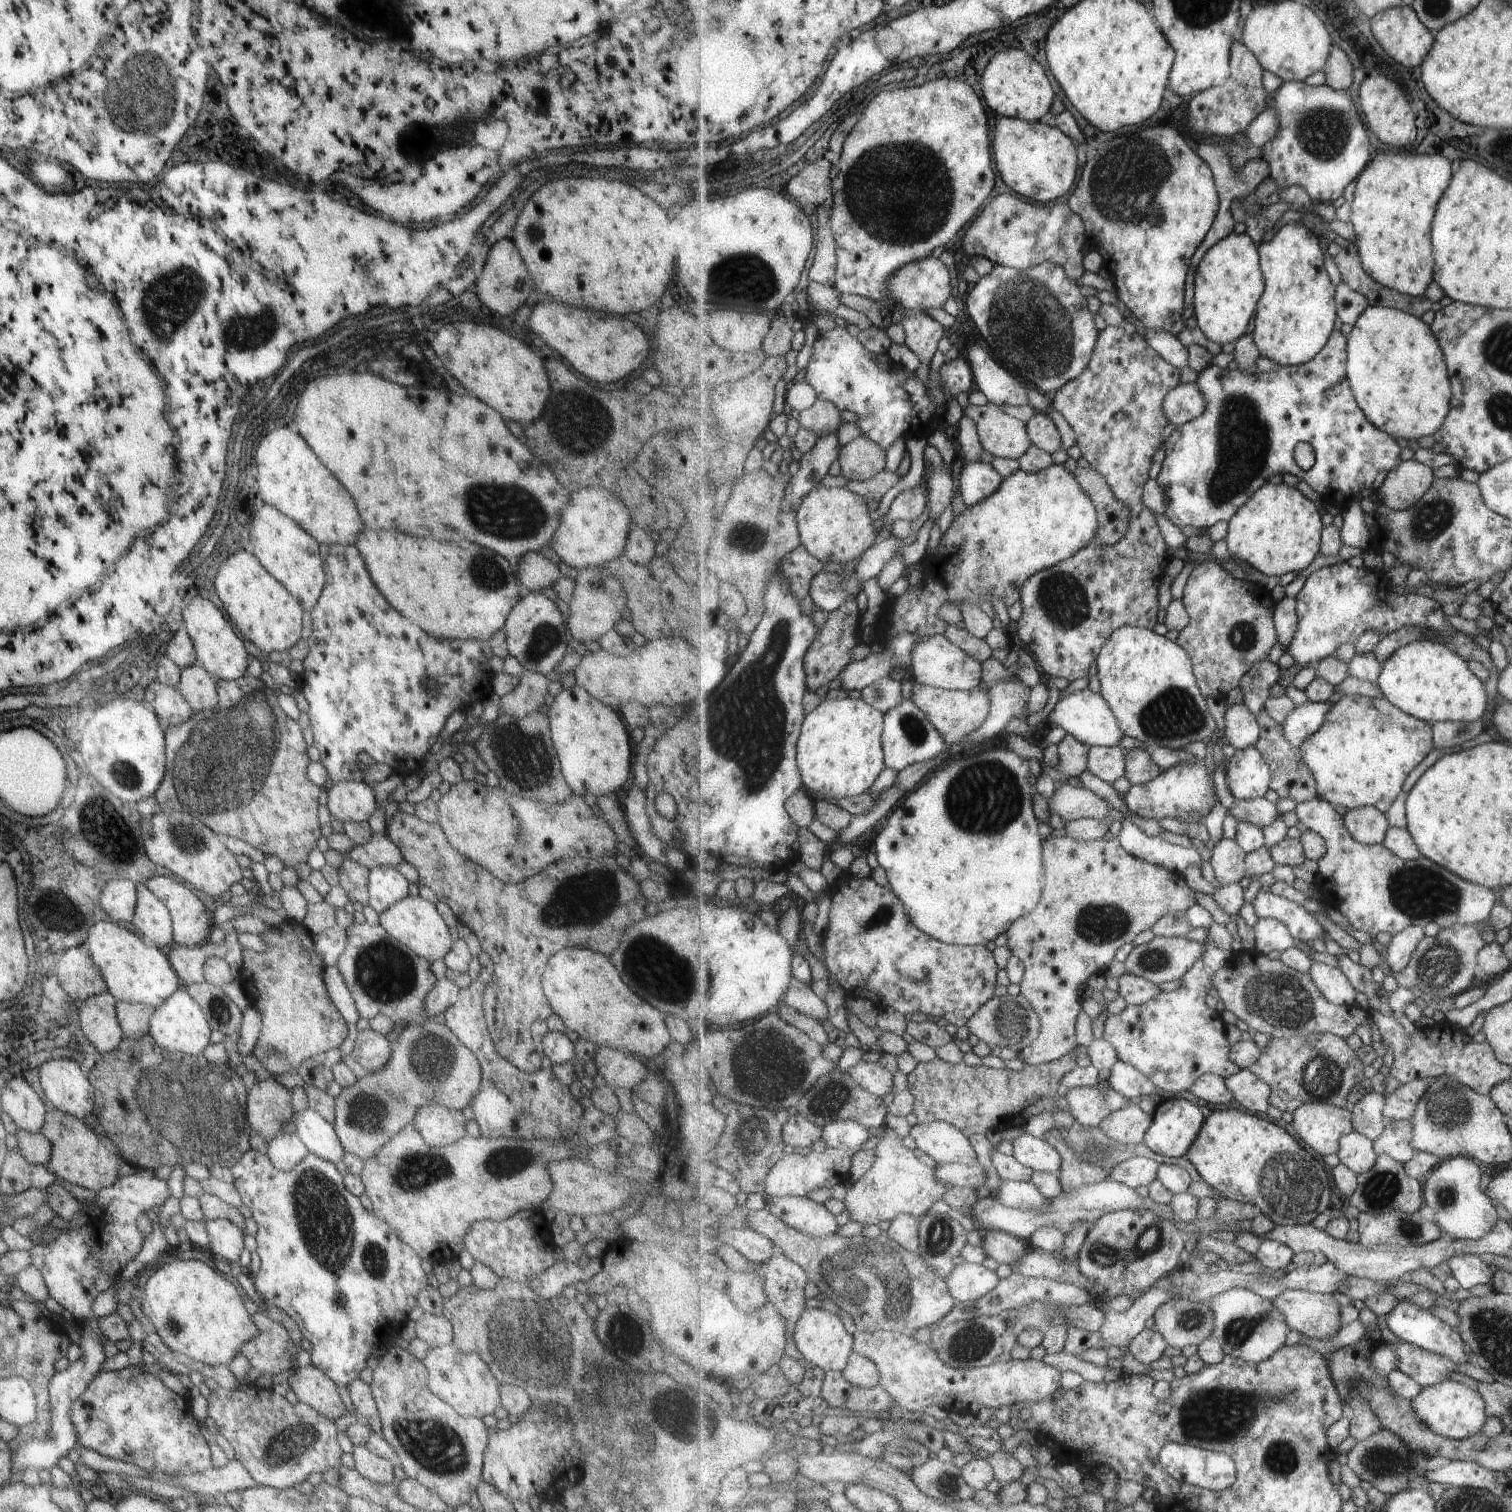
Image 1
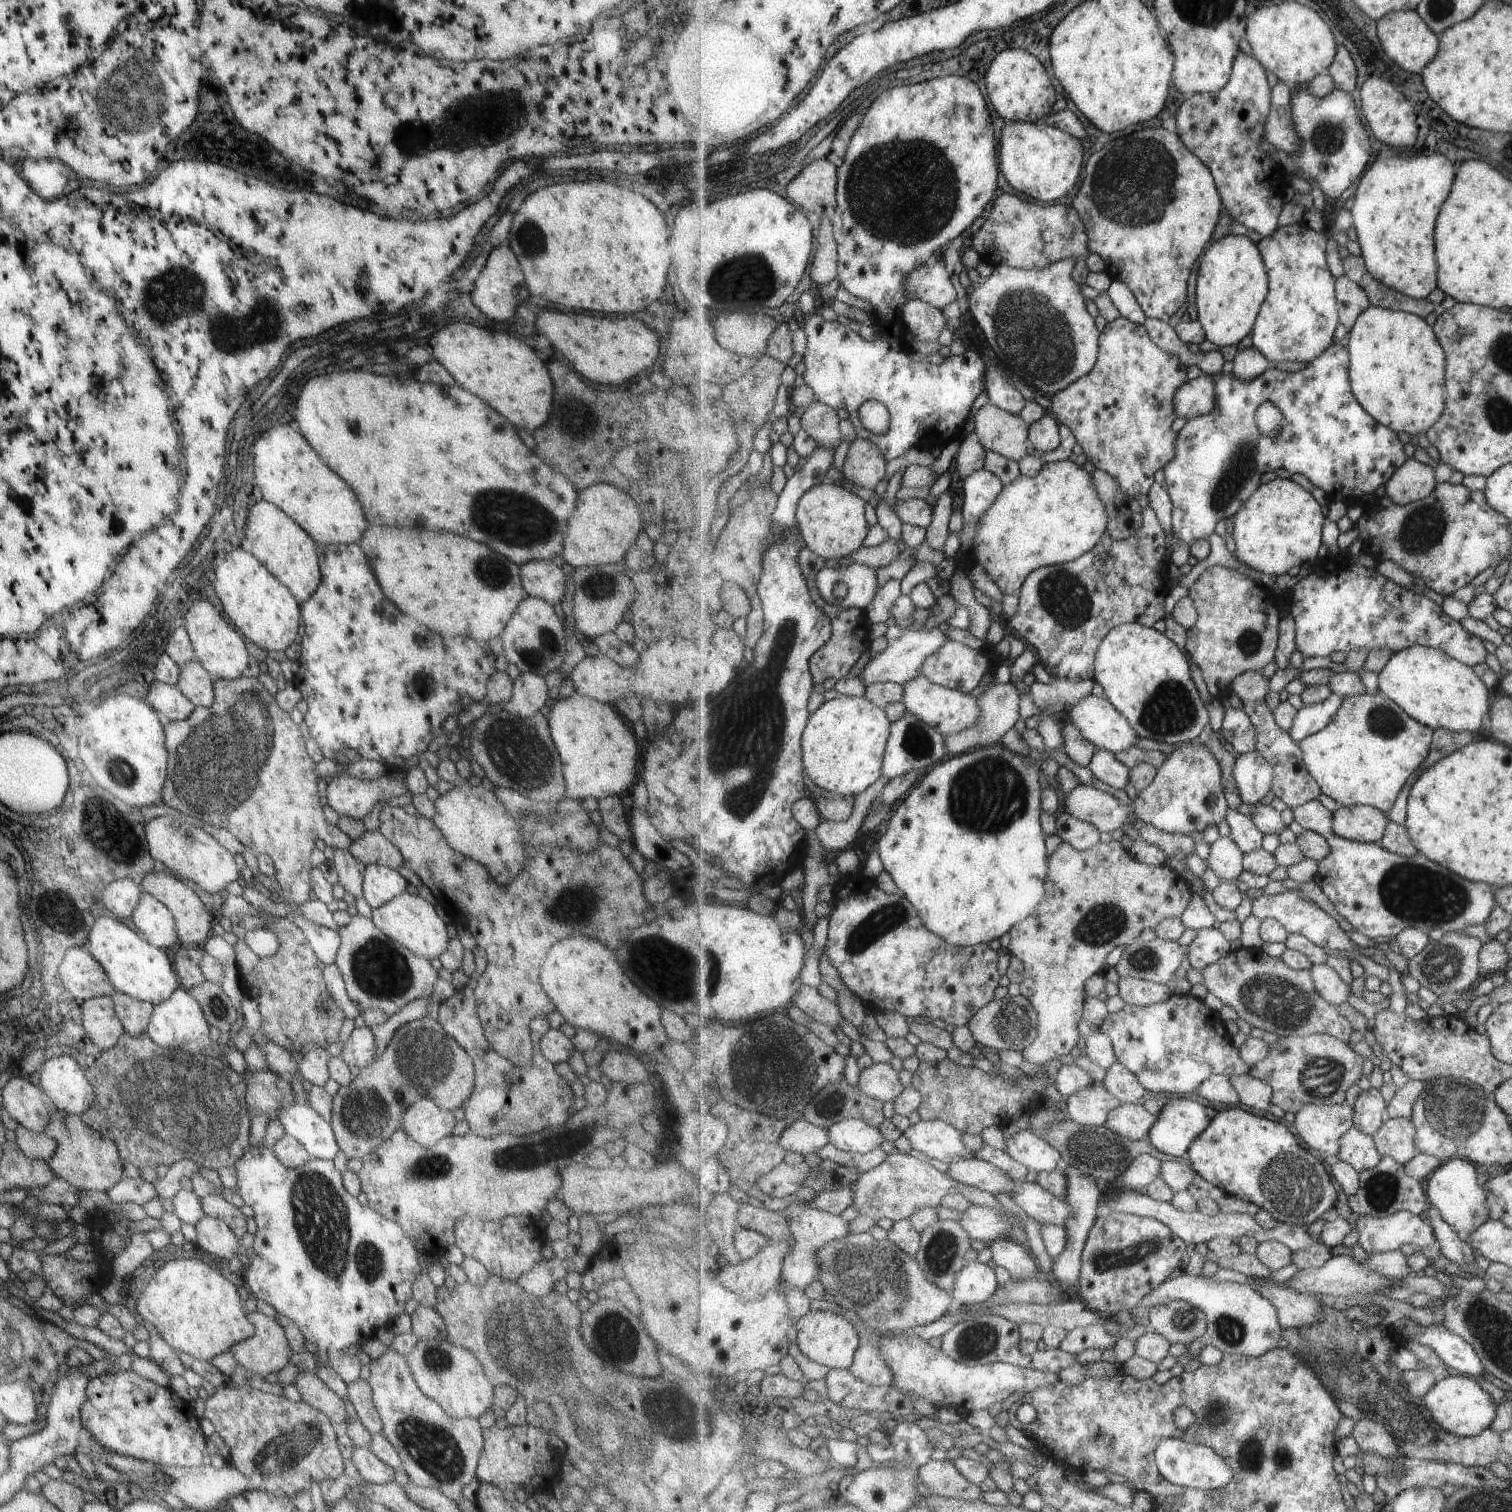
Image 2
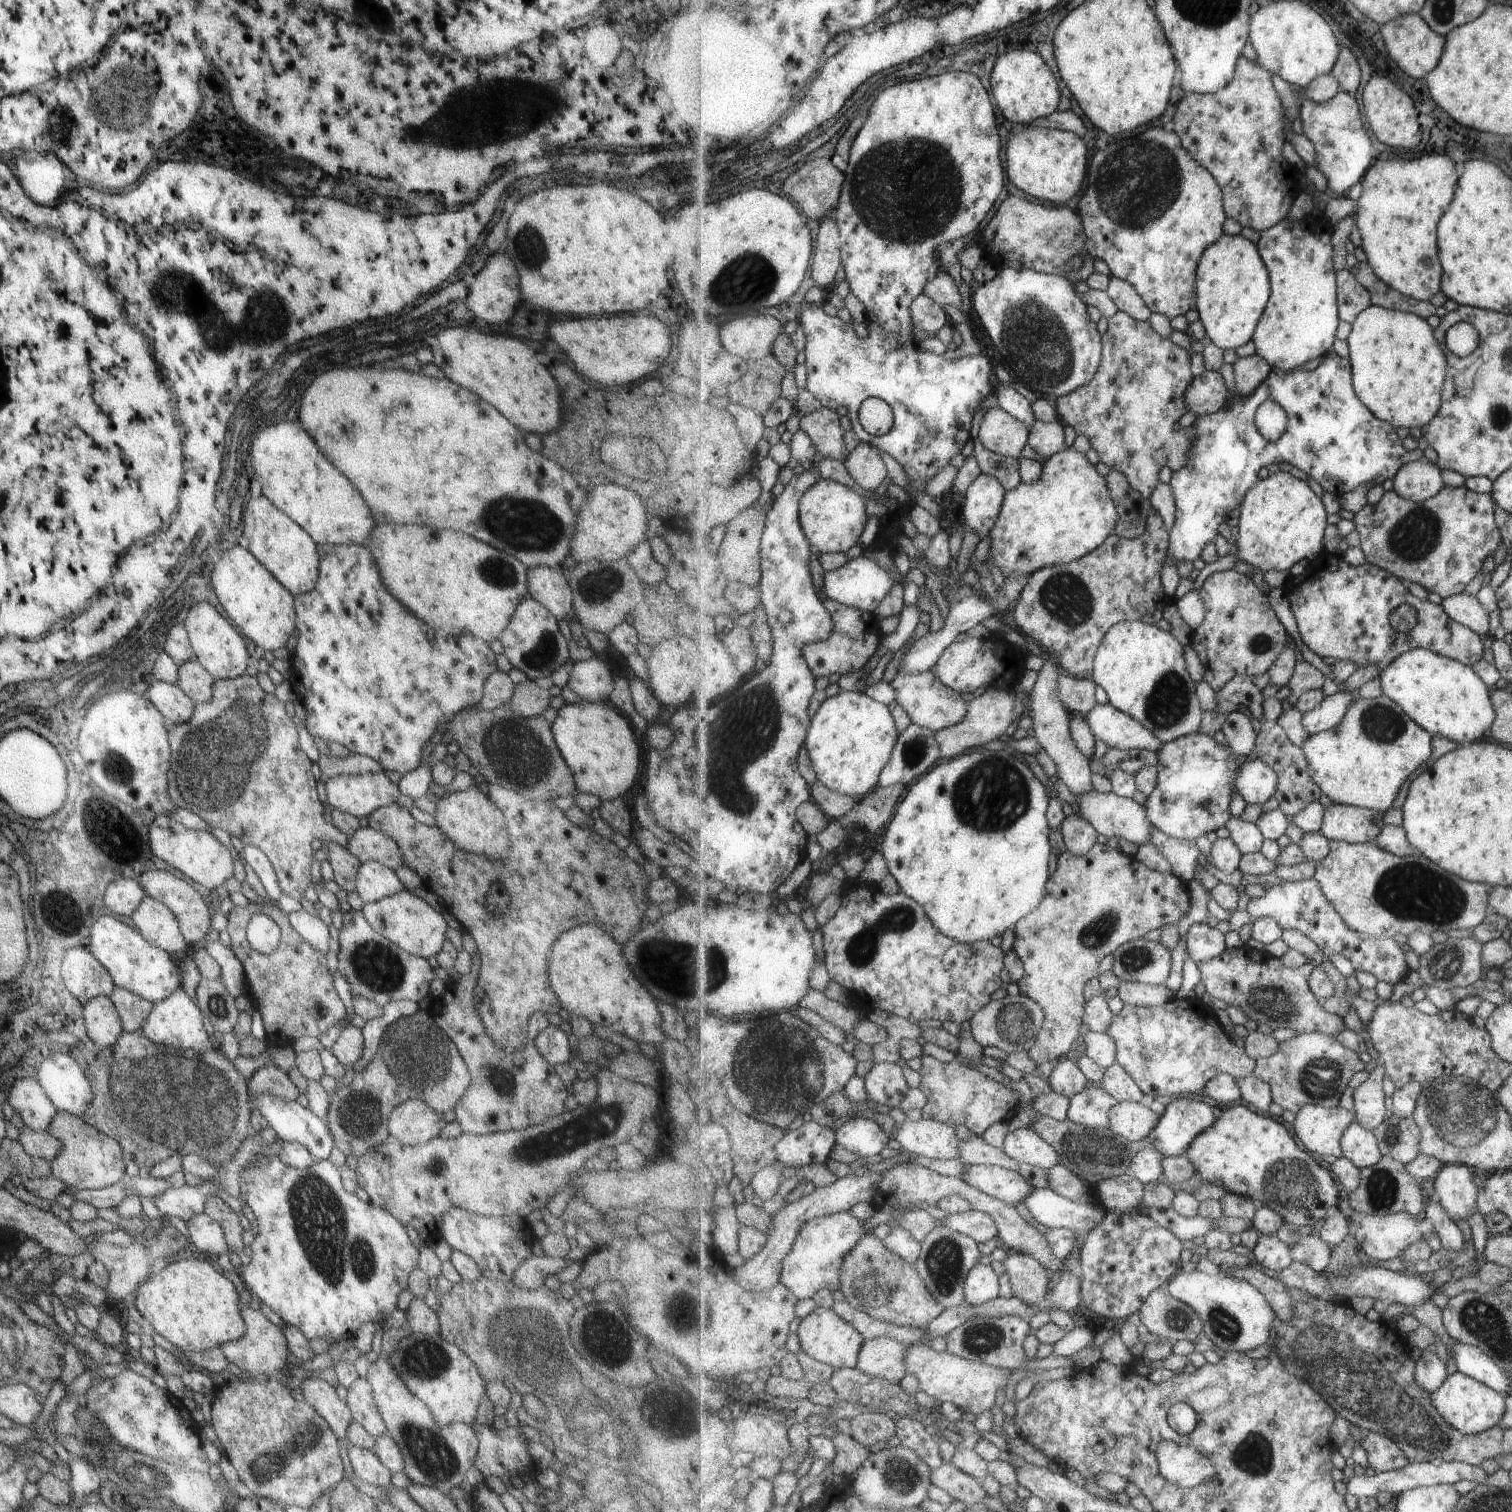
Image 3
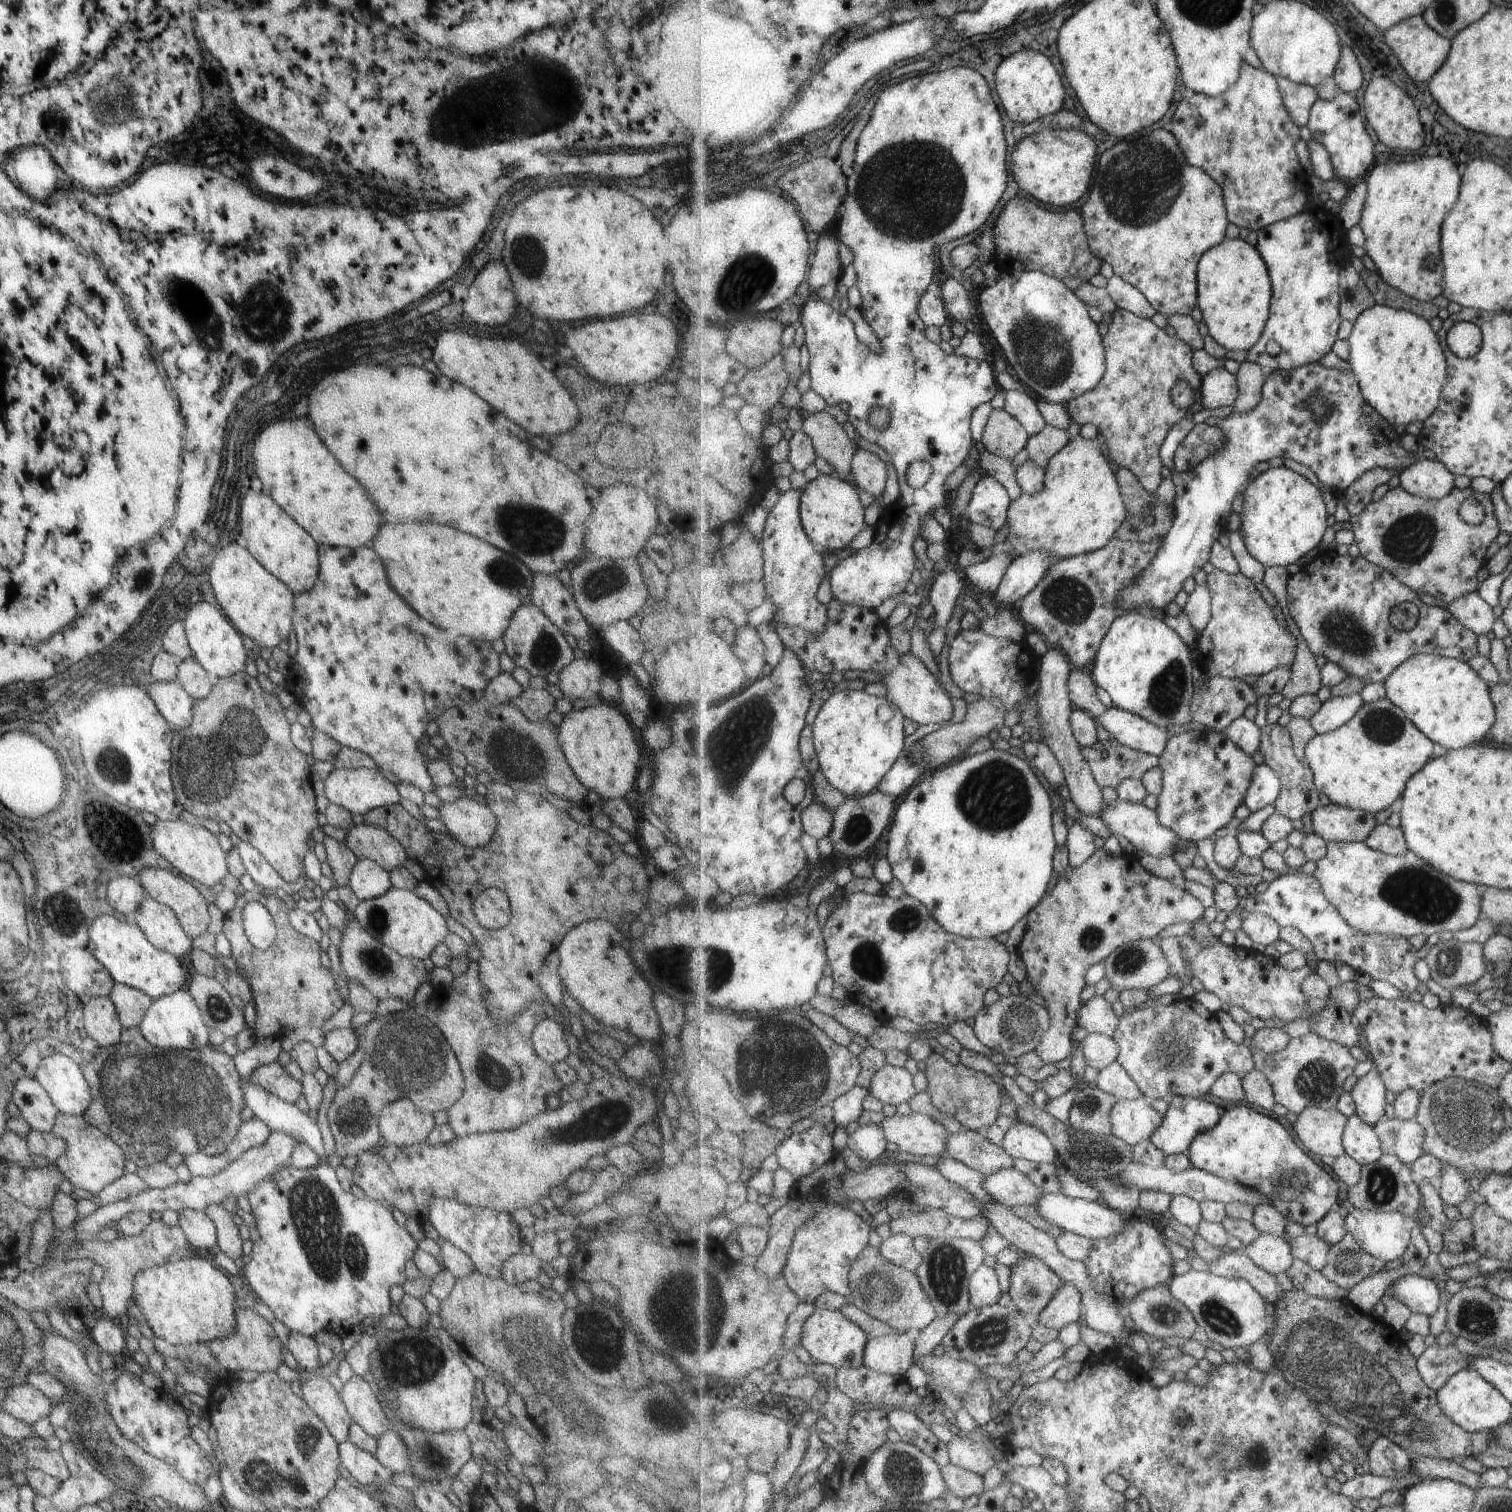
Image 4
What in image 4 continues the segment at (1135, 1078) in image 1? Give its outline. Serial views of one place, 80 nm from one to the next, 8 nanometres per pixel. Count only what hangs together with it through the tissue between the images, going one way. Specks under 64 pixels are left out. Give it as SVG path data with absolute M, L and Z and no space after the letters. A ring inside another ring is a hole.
M1118 1060L1100 1071L1094 1085L1112 1094L1118 1101L1137 1100L1143 1097L1140 1086Z

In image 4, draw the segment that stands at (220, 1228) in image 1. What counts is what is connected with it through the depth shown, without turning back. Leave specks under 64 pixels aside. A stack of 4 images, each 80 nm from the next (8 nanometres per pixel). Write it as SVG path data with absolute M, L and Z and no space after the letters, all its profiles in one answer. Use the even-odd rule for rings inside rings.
M182 1209L175 1215L178 1220L178 1226L183 1231L189 1246L194 1246L194 1249L200 1253L205 1253L209 1250L215 1252L216 1228L213 1226L213 1223L203 1211Z

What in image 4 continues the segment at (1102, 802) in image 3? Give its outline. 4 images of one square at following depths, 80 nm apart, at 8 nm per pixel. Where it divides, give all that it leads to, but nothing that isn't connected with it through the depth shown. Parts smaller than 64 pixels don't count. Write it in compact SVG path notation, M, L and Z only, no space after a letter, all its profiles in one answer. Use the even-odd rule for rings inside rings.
M1118 797L1114 803L1104 804L1100 812L1100 819L1106 823L1110 834L1124 836L1136 848L1136 851L1144 852L1155 857L1176 855L1180 844L1185 841L1173 830L1163 826L1158 819L1155 809L1149 809L1145 804L1132 803Z

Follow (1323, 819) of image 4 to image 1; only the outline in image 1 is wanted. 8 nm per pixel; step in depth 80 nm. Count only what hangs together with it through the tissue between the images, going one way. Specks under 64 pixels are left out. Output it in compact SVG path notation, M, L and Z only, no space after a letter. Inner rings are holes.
M1360 806L1346 812L1344 823L1353 838L1366 845L1383 843L1391 827L1388 815L1372 806Z

